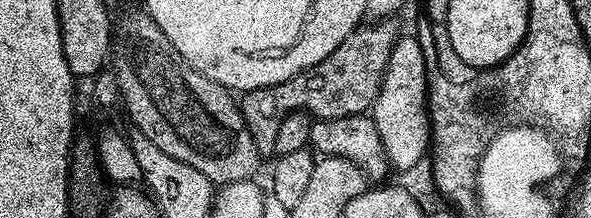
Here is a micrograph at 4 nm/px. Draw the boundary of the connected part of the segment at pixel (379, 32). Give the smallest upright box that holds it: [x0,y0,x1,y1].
[240,19,400,159]

